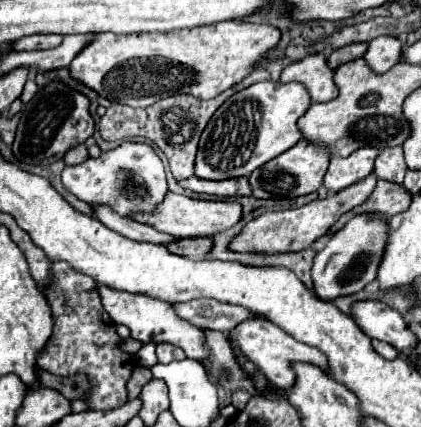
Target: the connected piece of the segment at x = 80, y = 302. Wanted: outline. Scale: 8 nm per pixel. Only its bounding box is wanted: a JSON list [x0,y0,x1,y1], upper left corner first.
[37,263,135,411]

